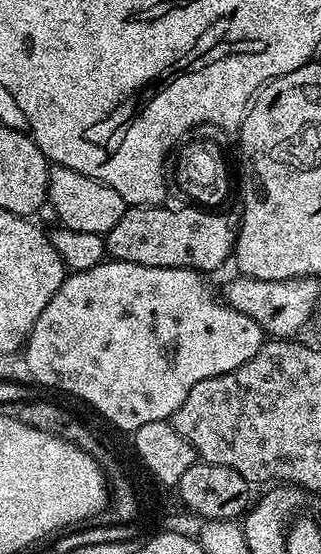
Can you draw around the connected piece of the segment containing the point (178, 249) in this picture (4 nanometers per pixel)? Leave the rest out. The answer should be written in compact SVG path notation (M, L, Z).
M160 204L158 206L128 206L127 211L121 216L121 220L117 220L117 224L113 224L113 228L105 236L105 250L108 255L116 262L132 262L133 264L145 264L149 268L189 268L200 272L208 272L207 270L215 270L218 266L228 265L229 259L235 253L235 236L237 233L236 223L231 223L231 218L227 214L217 214L221 212L212 212L207 208L200 208L195 204L186 204L187 206L179 206L174 210L168 204Z

